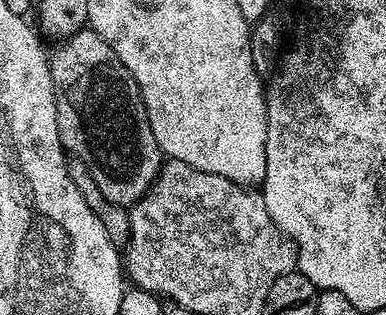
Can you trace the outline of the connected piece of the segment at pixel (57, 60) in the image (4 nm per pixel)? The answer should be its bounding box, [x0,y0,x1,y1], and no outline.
[49,26,164,206]

